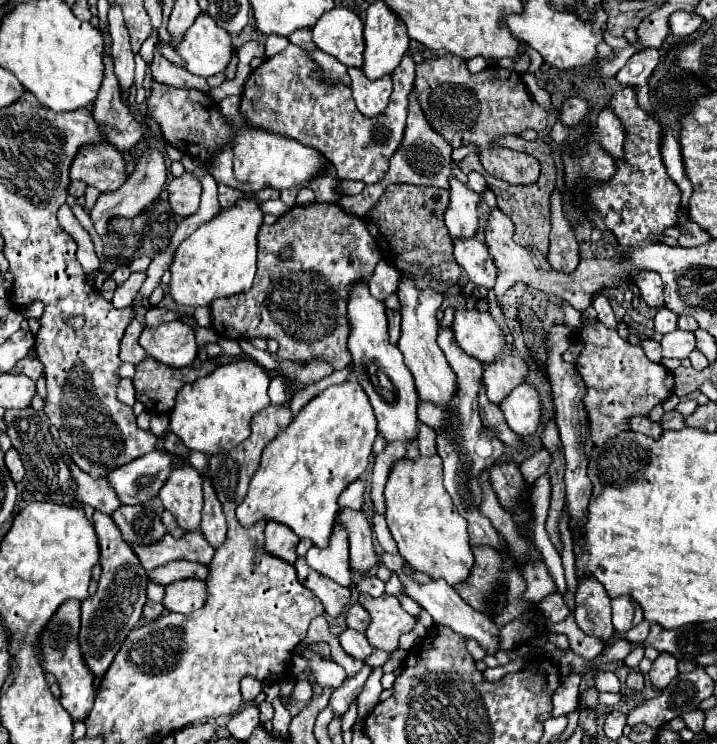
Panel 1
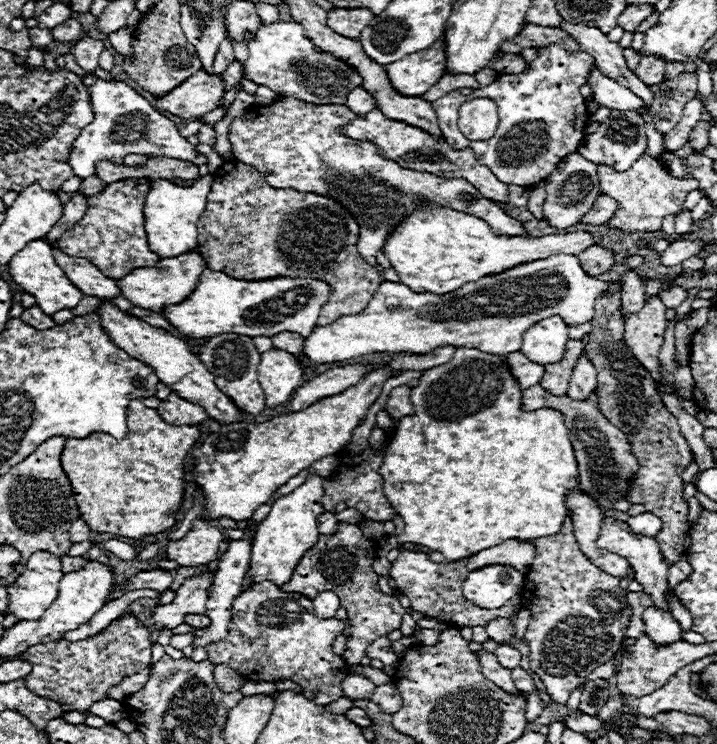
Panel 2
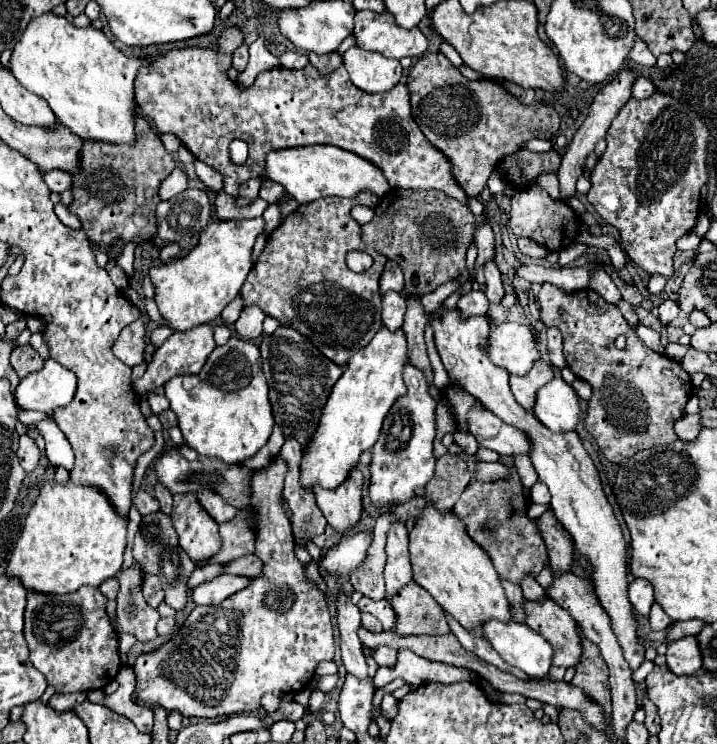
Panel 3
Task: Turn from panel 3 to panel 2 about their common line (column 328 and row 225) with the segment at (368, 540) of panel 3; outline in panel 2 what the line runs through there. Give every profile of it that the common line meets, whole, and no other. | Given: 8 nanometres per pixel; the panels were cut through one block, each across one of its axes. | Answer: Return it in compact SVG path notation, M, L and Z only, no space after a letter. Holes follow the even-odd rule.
M578 152L568 154L558 166L556 172L552 172L552 176L548 176L546 180L546 200L544 200L544 220L554 226L554 228L570 228L574 224L578 224L582 220L582 216L586 216L596 198L600 196L600 180L596 174L596 164L592 164L590 160L584 160Z

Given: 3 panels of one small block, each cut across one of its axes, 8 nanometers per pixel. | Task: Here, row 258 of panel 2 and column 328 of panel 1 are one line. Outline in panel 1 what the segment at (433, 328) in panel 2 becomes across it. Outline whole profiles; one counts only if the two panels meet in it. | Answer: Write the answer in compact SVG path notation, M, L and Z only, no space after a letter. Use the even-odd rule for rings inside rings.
M338 520L334 522L330 544L326 548L312 546L306 552L306 562L310 568L320 572L322 576L338 582L340 586L352 584L352 570L348 562L348 536Z

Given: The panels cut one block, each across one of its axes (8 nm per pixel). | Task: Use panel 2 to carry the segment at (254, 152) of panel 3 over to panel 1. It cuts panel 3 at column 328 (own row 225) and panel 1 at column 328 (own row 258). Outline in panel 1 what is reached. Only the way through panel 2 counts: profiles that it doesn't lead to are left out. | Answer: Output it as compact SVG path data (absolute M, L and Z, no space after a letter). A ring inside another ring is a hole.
M288 44L286 50L264 60L256 68L260 70L260 82L256 74L248 78L240 112L258 128L294 138L306 146L314 146L336 166L342 180L362 180L364 184L374 184L382 180L388 170L388 158L402 142L408 114L408 94L414 88L414 66L412 56L406 54L392 72L394 90L384 116L370 120L364 118L354 106L350 88L342 84L322 84L316 74L316 64L312 64L306 52L294 44Z

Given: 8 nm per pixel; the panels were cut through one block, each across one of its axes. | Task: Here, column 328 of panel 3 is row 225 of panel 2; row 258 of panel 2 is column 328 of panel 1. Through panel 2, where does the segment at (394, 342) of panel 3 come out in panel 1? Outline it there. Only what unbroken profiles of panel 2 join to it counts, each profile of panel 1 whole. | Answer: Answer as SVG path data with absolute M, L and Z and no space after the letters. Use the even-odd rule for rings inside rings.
M356 380L326 388L298 412L286 430L266 444L248 494L236 508L238 522L250 528L260 520L274 520L324 548L338 512L336 500L342 488L364 474L376 436L370 400Z

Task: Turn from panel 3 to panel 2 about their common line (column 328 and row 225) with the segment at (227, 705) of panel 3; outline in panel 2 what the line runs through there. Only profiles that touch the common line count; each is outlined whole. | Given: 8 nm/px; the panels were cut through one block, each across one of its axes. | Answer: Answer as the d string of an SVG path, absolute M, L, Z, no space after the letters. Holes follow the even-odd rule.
M648 154L640 156L640 160L630 168L630 172L616 172L614 168L608 168L606 164L598 166L598 178L600 178L600 190L608 190L608 196L612 196L620 208L610 220L610 226L616 226L624 232L654 232L660 230L660 222L668 214L676 214L686 194L700 188L700 182L696 178L672 178L670 172Z

